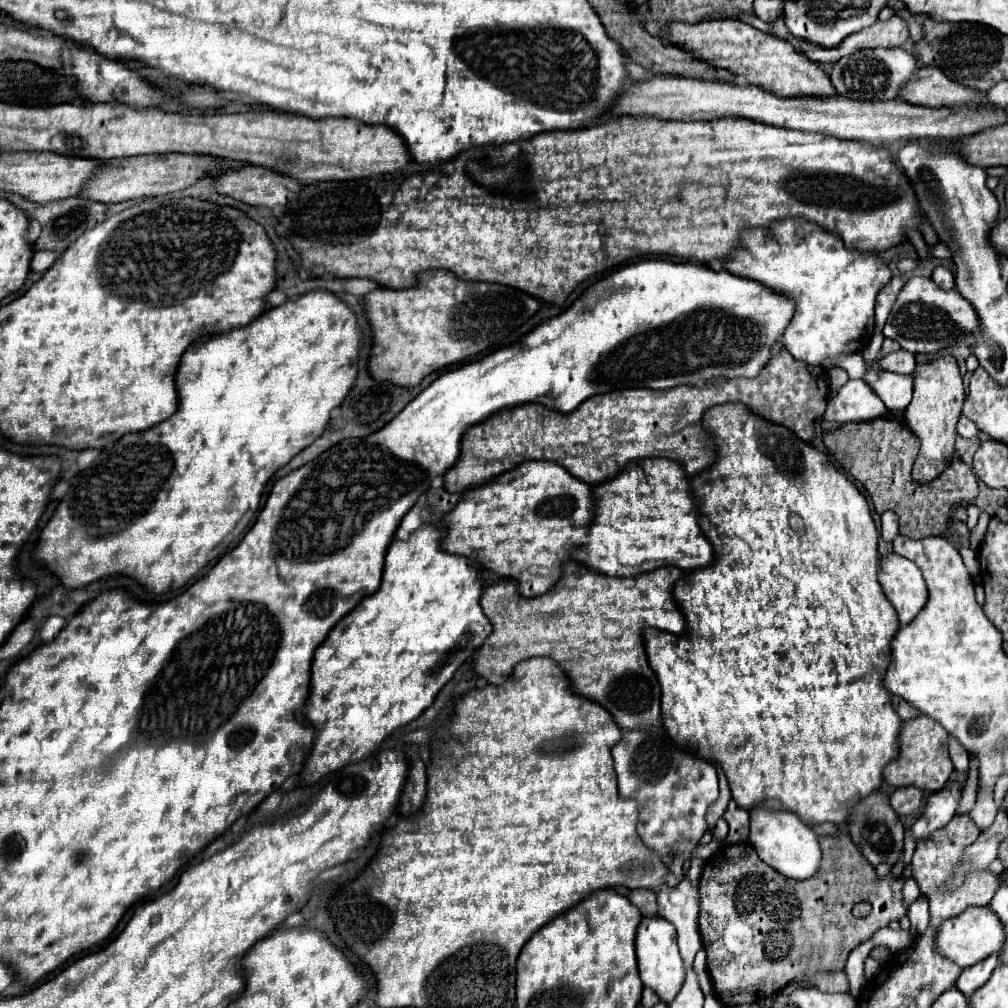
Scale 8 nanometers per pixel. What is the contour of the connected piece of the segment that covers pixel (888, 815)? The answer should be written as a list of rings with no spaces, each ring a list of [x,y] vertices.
[[[875,792],[859,802],[859,806],[853,812],[853,818],[849,820],[849,836],[871,866],[877,866],[881,862],[895,866],[903,854],[905,830],[899,816],[889,806],[889,796],[883,792]]]

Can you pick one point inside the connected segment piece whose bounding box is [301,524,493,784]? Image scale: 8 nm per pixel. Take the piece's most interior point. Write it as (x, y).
(382, 665)

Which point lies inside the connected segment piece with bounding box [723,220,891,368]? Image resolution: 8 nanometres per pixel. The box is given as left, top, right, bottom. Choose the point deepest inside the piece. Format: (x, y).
(834, 290)

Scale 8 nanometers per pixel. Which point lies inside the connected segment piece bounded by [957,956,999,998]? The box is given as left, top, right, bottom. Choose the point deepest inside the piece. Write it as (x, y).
(972, 978)

